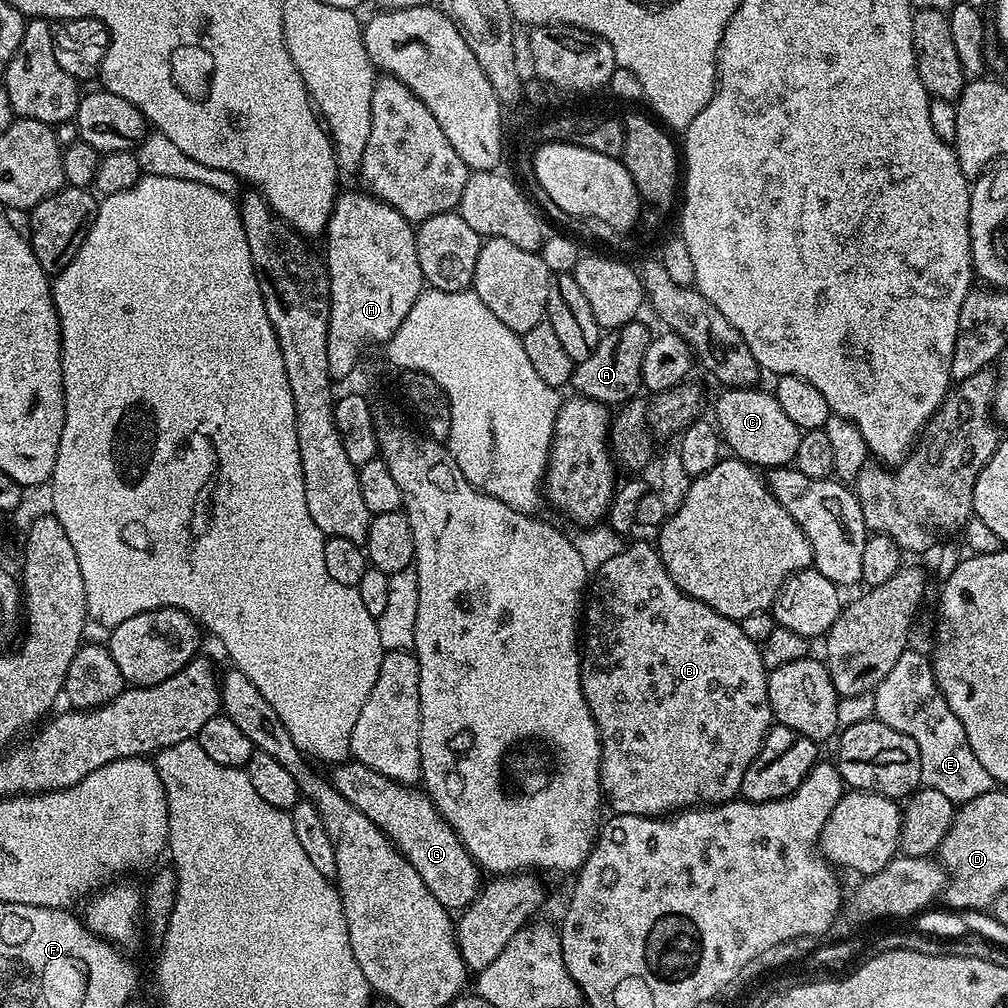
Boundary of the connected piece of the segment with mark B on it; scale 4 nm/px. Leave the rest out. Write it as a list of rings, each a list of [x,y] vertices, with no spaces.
[[[646,541],[621,547],[614,558],[610,558],[598,569],[590,580],[590,591],[586,596],[586,607],[582,612],[582,655],[580,657],[580,681],[588,705],[600,725],[602,741],[602,796],[617,816],[663,816],[679,812],[685,808],[699,808],[710,804],[724,804],[740,796],[742,778],[750,762],[762,750],[769,728],[773,727],[774,717],[768,693],[769,669],[765,668],[760,653],[760,645],[750,642],[742,634],[742,626],[737,621],[718,614],[710,606],[698,602],[686,594],[670,578],[662,562],[659,551]]]

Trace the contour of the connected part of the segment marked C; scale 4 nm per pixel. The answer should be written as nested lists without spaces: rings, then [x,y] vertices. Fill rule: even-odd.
[[[725,387],[716,400],[714,423],[720,430],[727,451],[735,459],[744,460],[760,470],[782,468],[795,461],[802,430],[786,418],[786,410],[778,406],[775,395],[771,391],[763,392],[761,388]]]

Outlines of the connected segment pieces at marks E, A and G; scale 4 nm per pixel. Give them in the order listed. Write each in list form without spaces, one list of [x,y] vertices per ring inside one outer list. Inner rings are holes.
[[[915,650],[904,652],[902,658],[894,662],[890,674],[876,683],[876,690],[871,695],[875,719],[914,738],[914,746],[918,746],[920,755],[923,787],[946,794],[956,806],[993,791],[994,782],[990,774],[986,774],[982,762],[974,758],[974,750],[970,750],[970,742],[966,742],[966,730],[962,730],[962,722],[958,722],[954,710],[950,710],[936,685],[931,659],[925,653],[923,656]]]
[[[634,319],[626,326],[605,331],[601,335],[594,354],[579,361],[572,369],[570,388],[573,388],[573,393],[596,400],[599,404],[620,406],[641,391],[642,360],[654,336],[652,332],[648,333],[646,325],[640,323],[639,319]]]
[[[353,760],[337,763],[331,768],[329,783],[383,830],[384,835],[418,871],[426,888],[444,908],[460,912],[473,903],[482,889],[482,870],[425,791],[389,780],[364,763]]]

